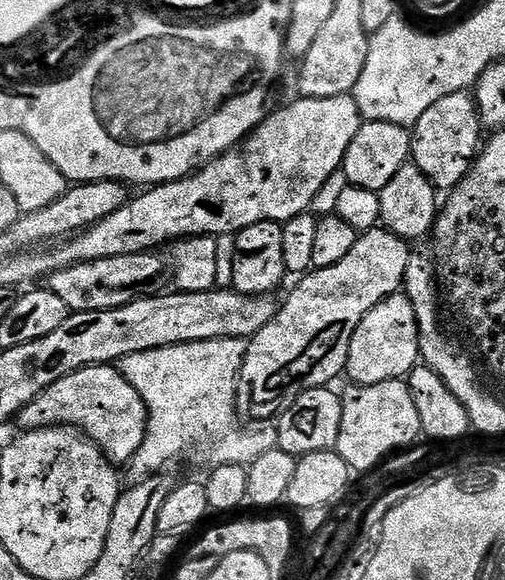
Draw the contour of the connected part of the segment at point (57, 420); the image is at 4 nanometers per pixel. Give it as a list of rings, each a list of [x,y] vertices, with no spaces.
[[[111,364],[86,366],[45,388],[17,416],[18,429],[40,430],[50,426],[73,426],[90,438],[112,464],[130,463],[131,457],[141,448],[141,440],[147,427],[147,409],[137,396],[137,388],[121,376]]]

